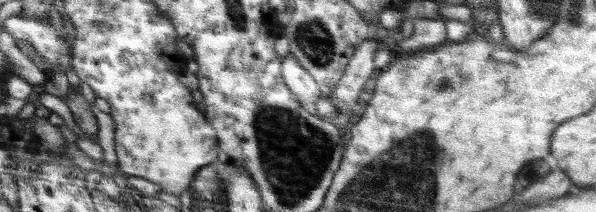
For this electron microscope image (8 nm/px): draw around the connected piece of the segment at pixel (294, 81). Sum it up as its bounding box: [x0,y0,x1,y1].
[280,52,323,108]

